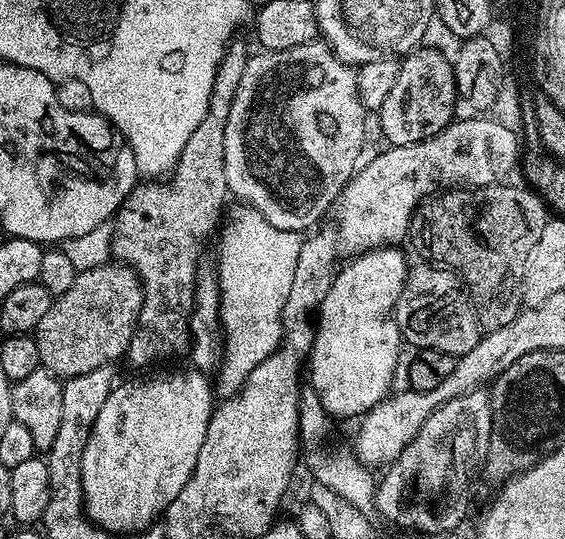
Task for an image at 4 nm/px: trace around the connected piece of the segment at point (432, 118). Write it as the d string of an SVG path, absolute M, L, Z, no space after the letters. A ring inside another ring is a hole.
M418 46L400 60L395 85L392 86L390 93L384 98L382 107L375 111L377 123L381 126L381 135L386 139L384 142L388 146L398 147L399 145L418 143L431 138L432 135L437 135L454 122L455 114L453 115L453 110L456 109L457 103L459 107L459 96L450 56L448 54L445 56L443 52L436 51L433 47L425 46Z

